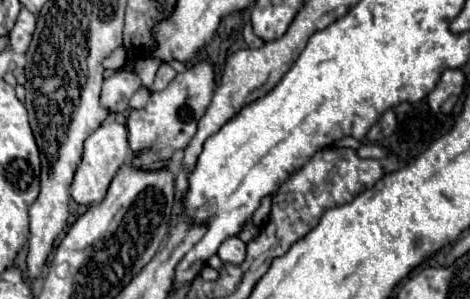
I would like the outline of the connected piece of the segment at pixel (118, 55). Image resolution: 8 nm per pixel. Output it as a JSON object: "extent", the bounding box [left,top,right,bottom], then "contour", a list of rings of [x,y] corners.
{"extent":[103,48,127,70],"contour":[[[117,48],[113,50],[105,60],[103,60],[103,68],[109,68],[109,70],[119,70],[127,66],[127,50],[125,48]]]}

